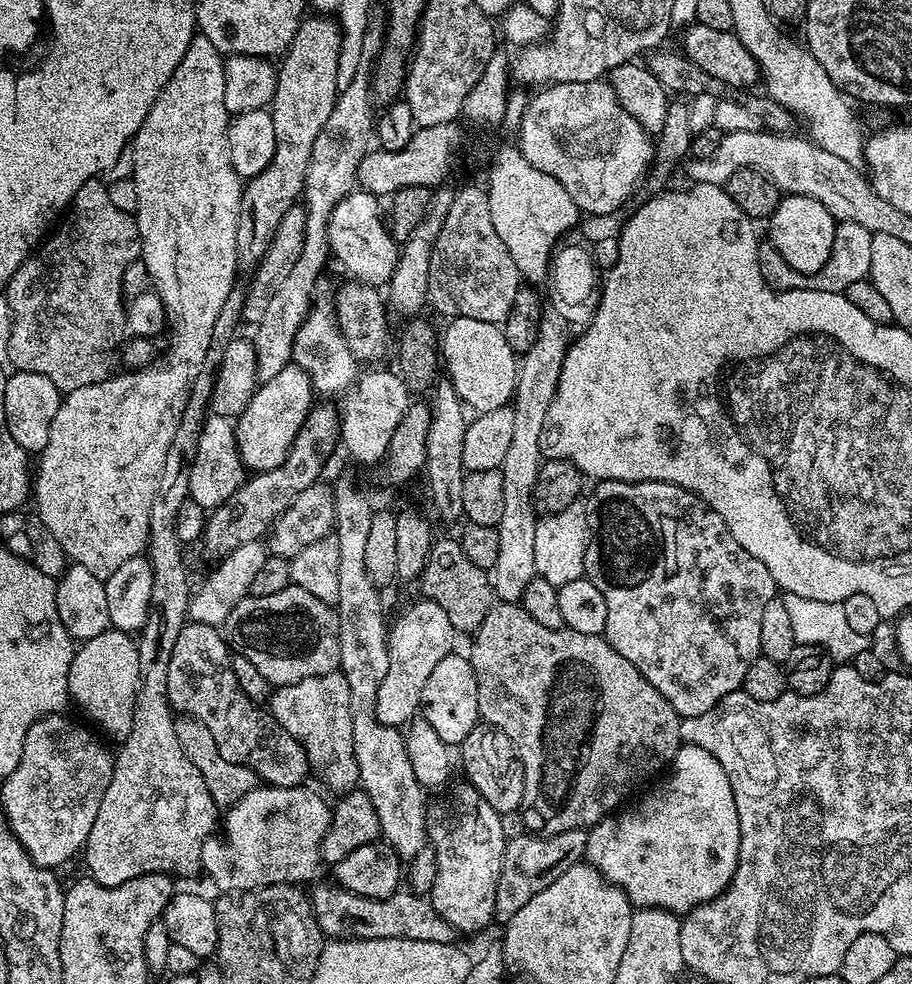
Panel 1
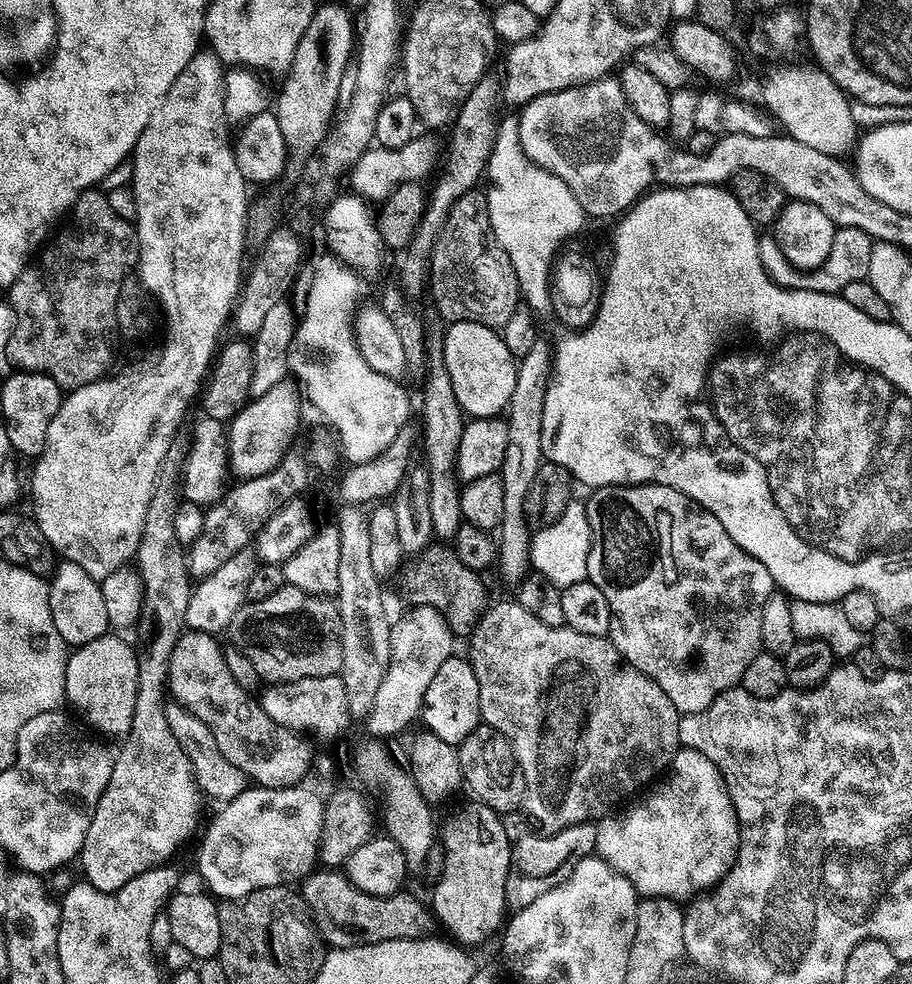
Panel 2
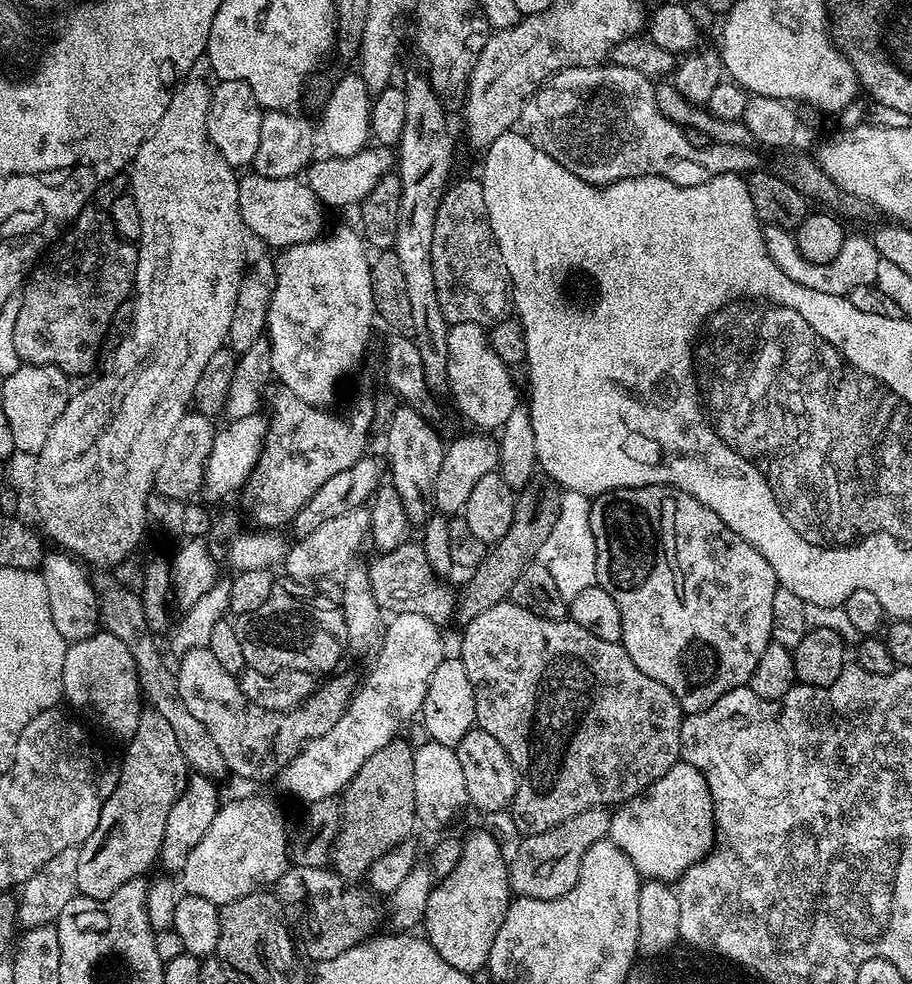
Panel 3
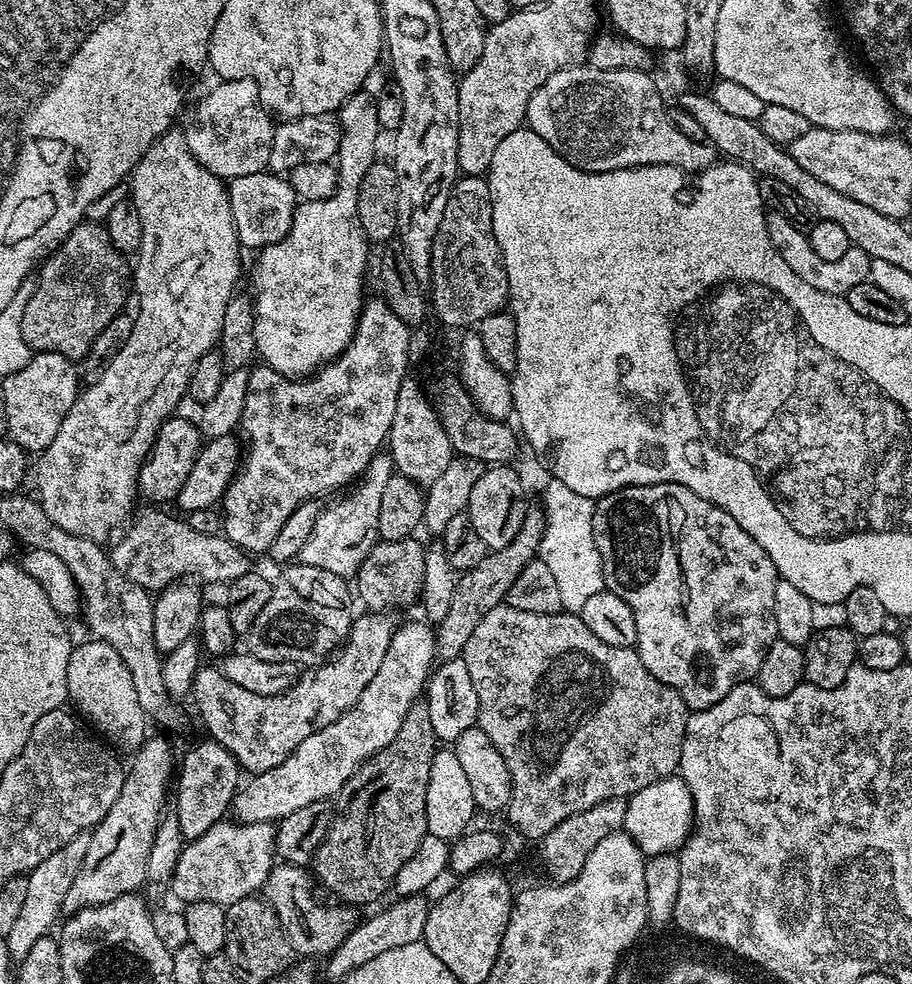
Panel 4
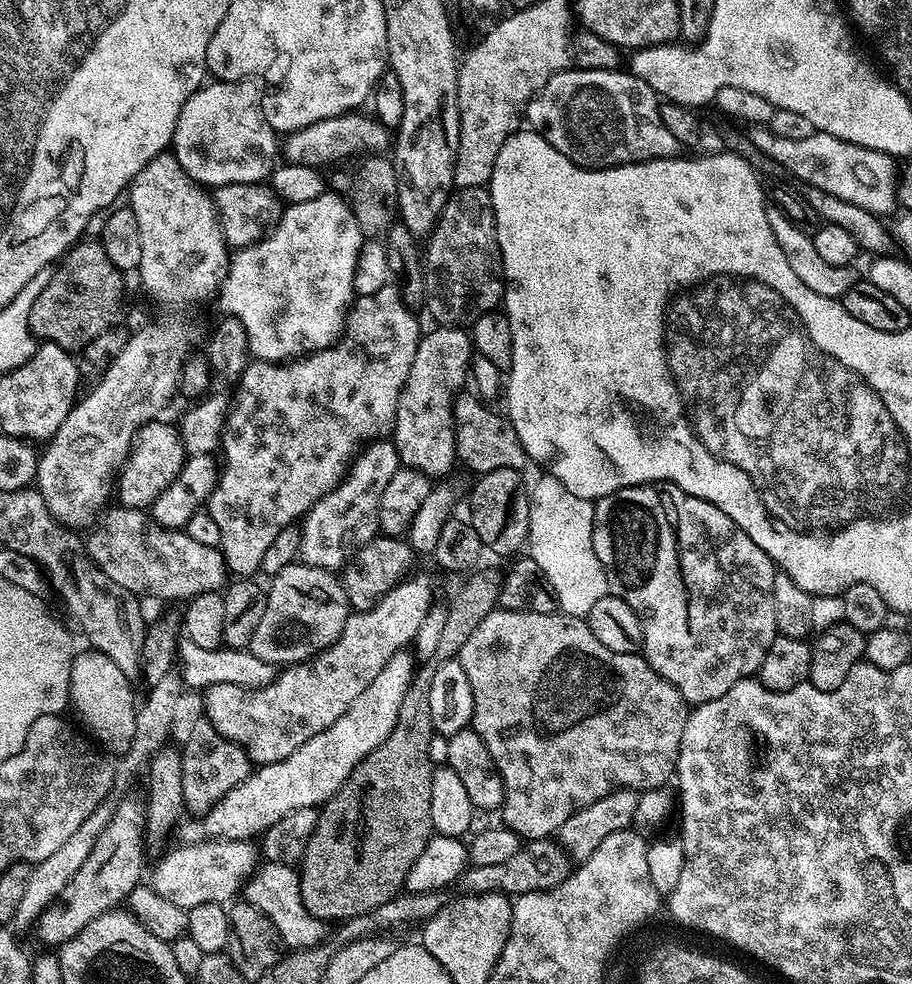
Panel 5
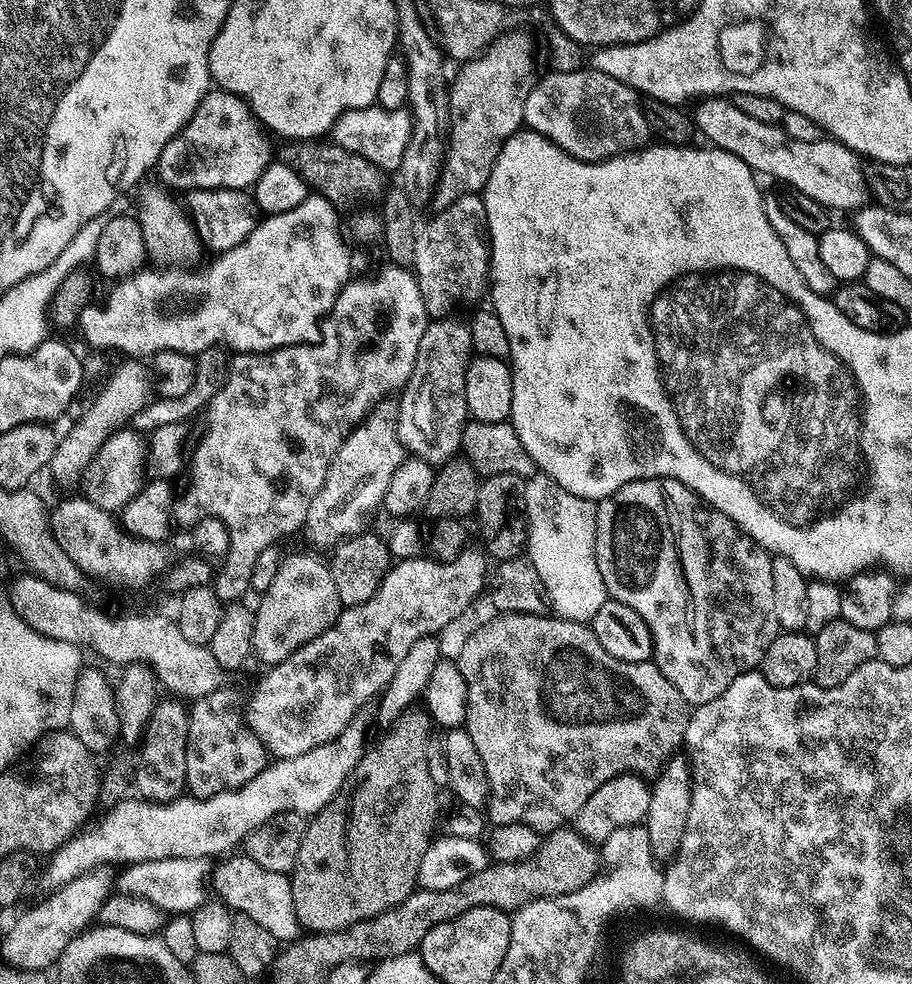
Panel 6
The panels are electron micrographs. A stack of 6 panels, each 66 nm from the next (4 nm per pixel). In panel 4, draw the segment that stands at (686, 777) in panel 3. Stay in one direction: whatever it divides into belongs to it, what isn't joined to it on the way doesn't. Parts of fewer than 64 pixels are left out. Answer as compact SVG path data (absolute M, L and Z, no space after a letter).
M679 775L667 776L664 780L654 782L642 790L627 797L626 818L623 831L634 838L634 842L649 856L663 856L683 849L684 841L692 835L694 813L692 811L692 795Z

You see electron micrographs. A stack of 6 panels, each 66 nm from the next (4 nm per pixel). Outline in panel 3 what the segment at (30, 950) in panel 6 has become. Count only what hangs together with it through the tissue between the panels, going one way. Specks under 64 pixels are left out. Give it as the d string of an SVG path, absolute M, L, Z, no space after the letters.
M151 710L141 711L138 718L138 728L135 730L131 740L127 741L124 752L124 761L119 761L118 767L120 777L116 783L114 794L110 794L110 798L106 802L106 806L102 806L102 818L98 818L98 826L94 826L94 834L90 834L90 838L86 838L86 842L79 847L80 857L78 858L78 880L77 890L81 896L89 896L95 900L105 900L110 898L110 894L114 894L114 890L118 890L118 886L126 886L126 882L143 877L144 871L153 863L157 863L160 855L160 847L164 841L164 831L166 830L166 818L170 814L170 810L174 806L174 802L178 802L178 798L182 794L182 790L188 784L190 769L186 758L182 754L182 749L178 746L178 738L174 738L174 729L171 728L170 722L166 722L166 718L162 718L162 714Z

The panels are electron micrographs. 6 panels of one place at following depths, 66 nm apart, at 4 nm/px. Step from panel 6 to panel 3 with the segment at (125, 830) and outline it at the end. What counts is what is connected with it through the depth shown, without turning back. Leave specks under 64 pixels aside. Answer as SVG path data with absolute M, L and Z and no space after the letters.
M402 612L391 617L384 629L384 642L375 657L376 666L348 703L342 718L338 718L326 734L309 740L280 773L278 783L290 795L308 804L322 798L339 797L363 763L401 735L400 727L423 709L430 678L434 678L434 670L438 670L446 658L440 632L441 625L422 614Z

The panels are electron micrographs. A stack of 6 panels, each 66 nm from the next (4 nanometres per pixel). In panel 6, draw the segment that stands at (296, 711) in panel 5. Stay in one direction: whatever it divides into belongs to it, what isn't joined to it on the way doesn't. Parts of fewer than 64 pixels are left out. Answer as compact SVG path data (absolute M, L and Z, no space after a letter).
M466 550L458 558L441 562L435 558L425 558L424 556L416 556L413 560L396 560L389 569L386 578L377 588L377 592L369 601L362 602L361 605L350 605L341 611L336 617L334 623L320 634L318 638L314 638L297 650L294 654L290 654L280 664L273 664L267 669L268 676L264 676L260 680L260 685L252 692L252 697L248 700L248 718L246 714L246 727L259 743L268 749L273 757L285 760L286 758L294 758L298 754L306 754L306 750L314 750L314 746L322 746L326 742L330 742L334 738L338 738L338 734L342 734L342 730L346 730L346 726L353 720L355 716L361 715L363 704L368 704L377 699L394 678L394 672L398 669L398 664L405 657L406 652L410 650L410 646L423 636L435 636L442 633L447 624L452 624L472 603L476 600L476 595L480 591L485 591L486 577L490 572L490 564L486 559L483 551Z

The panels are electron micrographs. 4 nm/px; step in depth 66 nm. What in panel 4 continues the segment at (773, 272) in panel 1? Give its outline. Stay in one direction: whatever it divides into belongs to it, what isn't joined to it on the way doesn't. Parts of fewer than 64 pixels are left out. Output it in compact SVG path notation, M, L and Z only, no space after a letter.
M768 212L767 218L768 233L774 242L774 250L782 254L782 262L786 262L786 266L790 266L790 270L794 270L794 274L798 274L798 278L806 282L806 286L814 286L814 290L822 290L831 296L847 297L848 292L854 290L854 286L869 283L873 259L861 248L849 246L846 254L838 258L838 262L826 262L818 254L814 254L814 248L810 246L807 235L791 220L777 212Z

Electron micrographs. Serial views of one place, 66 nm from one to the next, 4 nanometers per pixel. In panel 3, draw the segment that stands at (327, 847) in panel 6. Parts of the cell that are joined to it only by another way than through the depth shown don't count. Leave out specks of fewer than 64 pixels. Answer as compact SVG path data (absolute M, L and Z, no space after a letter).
M402 738L392 740L363 763L342 794L342 821L332 847L331 867L349 882L367 877L370 866L382 854L405 843L417 829L414 751Z

